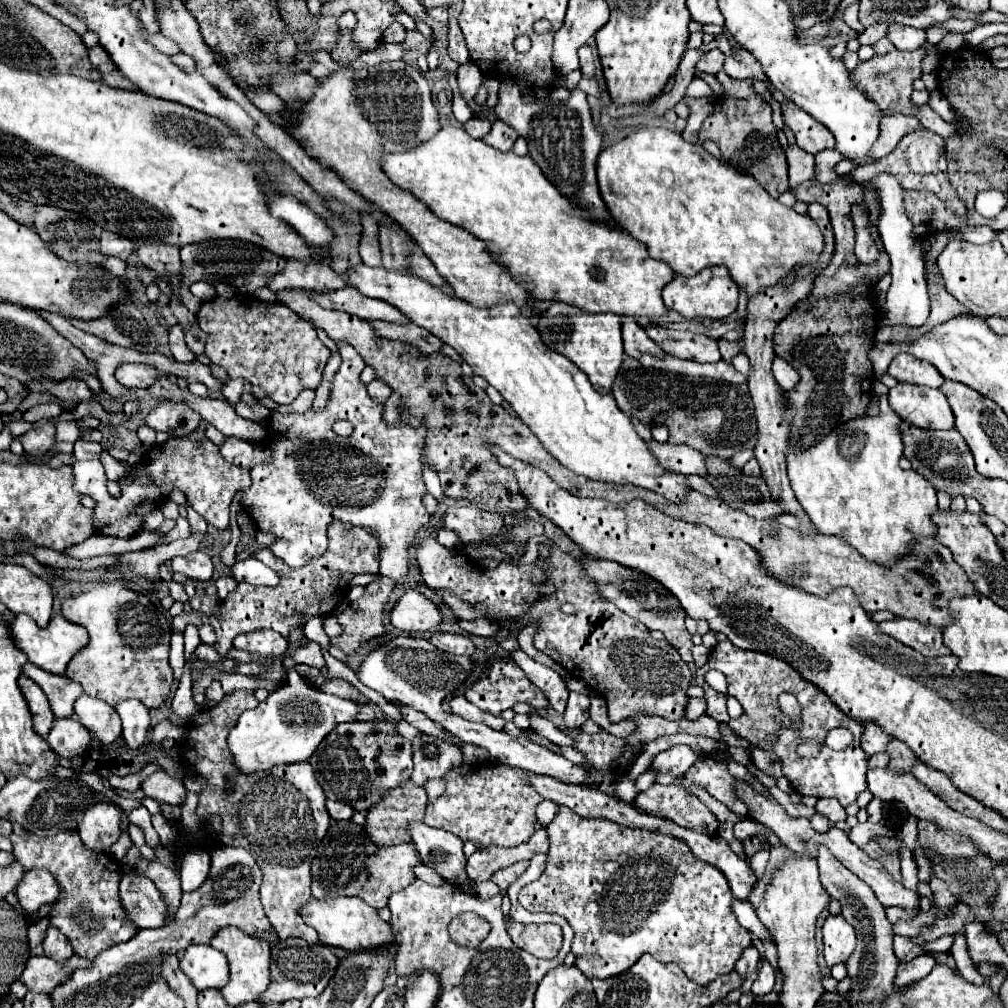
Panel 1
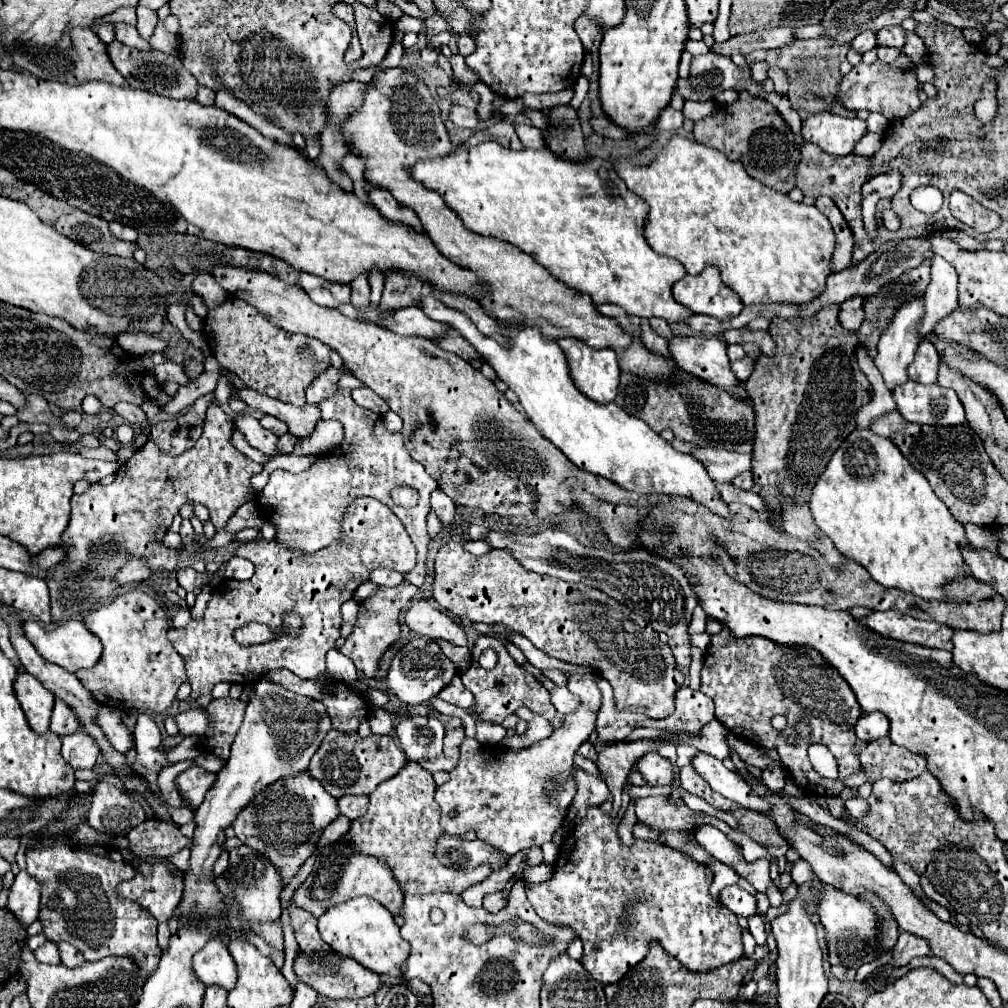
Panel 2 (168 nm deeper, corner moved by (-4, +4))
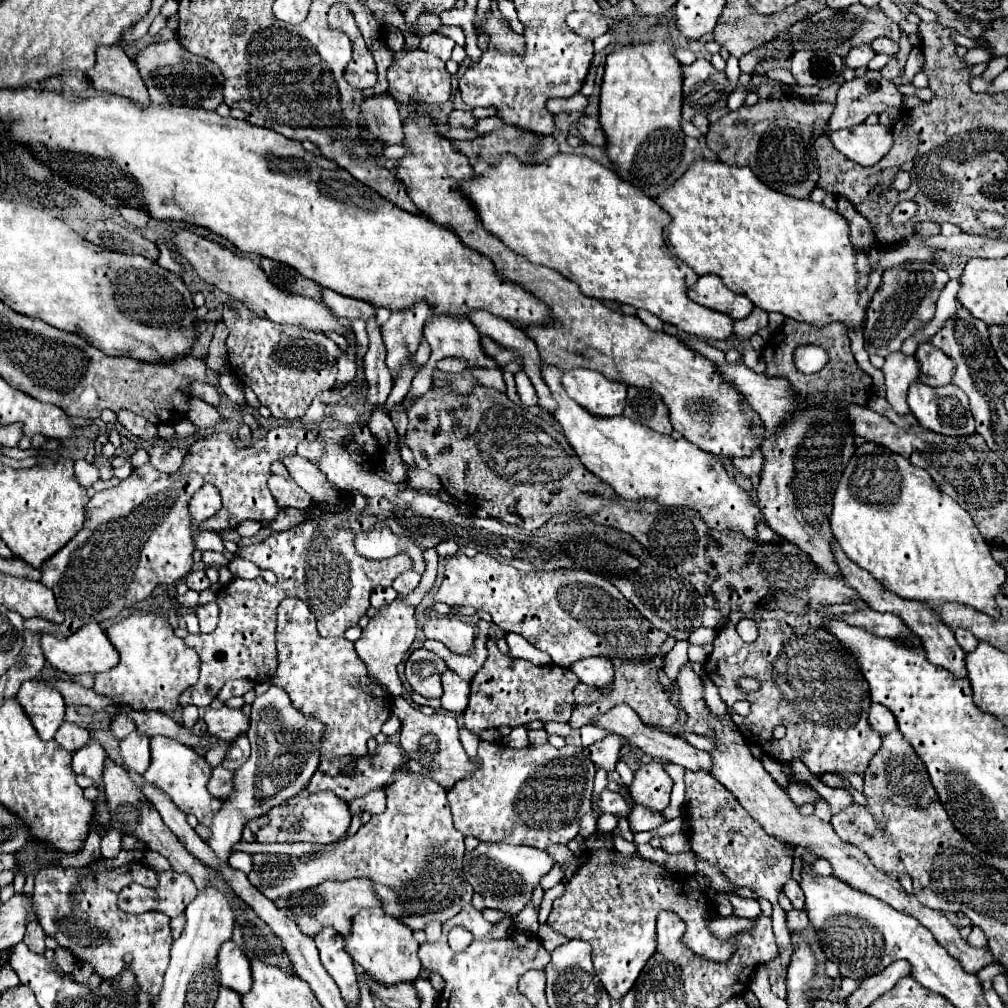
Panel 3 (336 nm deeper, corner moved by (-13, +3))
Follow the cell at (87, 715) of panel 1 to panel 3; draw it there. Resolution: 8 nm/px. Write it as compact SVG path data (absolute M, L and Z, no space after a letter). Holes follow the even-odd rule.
M132 731L120 741L120 751L130 769L136 769L138 773L146 771L150 761L150 739L144 733Z

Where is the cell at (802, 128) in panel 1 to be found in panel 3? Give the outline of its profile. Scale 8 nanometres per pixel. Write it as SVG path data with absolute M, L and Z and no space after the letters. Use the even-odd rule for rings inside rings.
M860 123L838 131L830 131L826 127L824 133L830 137L834 147L842 155L864 167L870 167L876 161L880 161L888 153L888 147L892 147L892 131L890 127L884 127L880 123L876 125Z

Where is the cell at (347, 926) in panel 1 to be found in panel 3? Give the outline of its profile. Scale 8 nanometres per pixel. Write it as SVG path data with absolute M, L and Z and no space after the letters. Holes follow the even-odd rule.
M382 907L362 909L352 919L352 929L344 939L346 953L354 959L354 963L362 965L370 977L376 977L380 983L412 983L420 973L418 959L418 941L412 935L412 929L406 927L400 919L386 915Z

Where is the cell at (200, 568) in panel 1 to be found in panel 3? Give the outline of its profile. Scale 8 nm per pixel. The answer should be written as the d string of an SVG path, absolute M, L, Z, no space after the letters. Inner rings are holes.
M198 569L198 571L190 571L190 573L186 575L186 585L188 585L188 589L204 591L204 589L208 589L208 587L210 587L210 581L208 581L206 573Z

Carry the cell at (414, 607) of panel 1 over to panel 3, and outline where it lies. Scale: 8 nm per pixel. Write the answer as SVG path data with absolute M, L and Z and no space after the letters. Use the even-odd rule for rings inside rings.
M436 615L426 621L422 631L428 639L442 641L452 653L458 653L458 655L470 653L474 645L474 627L462 619Z

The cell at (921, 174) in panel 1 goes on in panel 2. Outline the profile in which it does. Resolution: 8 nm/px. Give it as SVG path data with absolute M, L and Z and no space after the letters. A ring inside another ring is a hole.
M953 192L949 196L949 208L955 218L959 218L967 226L971 226L973 230L983 232L983 234L995 230L1001 224L999 214L983 208L979 202L975 202L971 196L967 196L963 192Z

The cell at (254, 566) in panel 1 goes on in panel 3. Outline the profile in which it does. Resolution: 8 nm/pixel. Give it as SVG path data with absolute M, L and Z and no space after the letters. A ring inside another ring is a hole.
M236 557L234 561L228 563L228 569L232 571L234 577L242 577L242 579L256 579L256 577L262 577L269 583L276 582L276 576L271 571L266 571L256 567L254 563L242 559L242 557Z

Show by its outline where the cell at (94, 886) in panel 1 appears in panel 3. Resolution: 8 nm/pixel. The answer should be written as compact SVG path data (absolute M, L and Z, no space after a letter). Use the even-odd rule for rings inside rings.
M126 863L122 867L102 869L102 871L92 871L90 865L76 867L76 869L62 867L62 865L44 867L36 873L36 887L34 887L34 905L38 909L36 915L46 935L54 937L60 947L70 949L76 959L90 961L100 977L110 979L110 977L116 977L122 969L132 967L132 971L138 977L140 987L144 987L148 995L156 995L162 987L162 979L164 979L168 959L170 959L170 945L174 941L170 935L170 917L158 911L146 911L142 915L128 915L120 911L116 905L116 897L120 889L130 883L152 887L156 885L156 871L146 867L144 863Z

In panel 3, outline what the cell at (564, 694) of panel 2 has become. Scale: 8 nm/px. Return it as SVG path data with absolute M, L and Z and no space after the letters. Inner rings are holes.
M616 705L612 709L608 709L606 713L598 715L592 719L592 725L600 727L600 729L608 729L610 733L618 733L622 737L626 737L632 745L640 747L644 753L648 753L650 757L658 757L658 759L664 759L664 761L670 761L670 763L678 763L690 771L706 771L706 773L712 773L712 755L708 751L700 751L696 747L692 747L688 741L684 741L682 737L672 737L660 729L652 729L652 727L646 727L640 717L636 717L636 711L628 709L628 705Z

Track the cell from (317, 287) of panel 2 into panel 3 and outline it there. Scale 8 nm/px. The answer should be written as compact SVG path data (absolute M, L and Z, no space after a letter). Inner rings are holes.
M320 289L322 291L322 301L326 307L330 307L338 317L346 317L346 319L368 319L368 313L374 313L374 307L366 301L360 299L350 299L344 297L332 289Z

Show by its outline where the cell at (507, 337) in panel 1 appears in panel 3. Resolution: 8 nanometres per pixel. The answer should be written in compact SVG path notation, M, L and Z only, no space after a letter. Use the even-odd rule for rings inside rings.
M544 363L540 371L558 403L554 419L566 435L570 447L580 457L582 465L608 483L620 497L652 499L668 507L692 507L702 513L704 521L714 529L740 531L748 539L756 537L756 523L762 519L762 513L758 505L750 501L748 491L740 489L736 481L728 477L718 457L698 449L686 439L674 441L670 435L656 433L654 429L634 423L624 415L594 415L568 397L560 383L562 371L556 365Z

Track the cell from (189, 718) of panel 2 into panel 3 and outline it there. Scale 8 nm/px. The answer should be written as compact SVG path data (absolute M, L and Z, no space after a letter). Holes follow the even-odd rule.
M230 707L206 709L204 723L206 723L208 735L220 737L220 739L238 737L238 735L246 733L246 729L248 729L248 719L242 715L242 711L230 709Z

